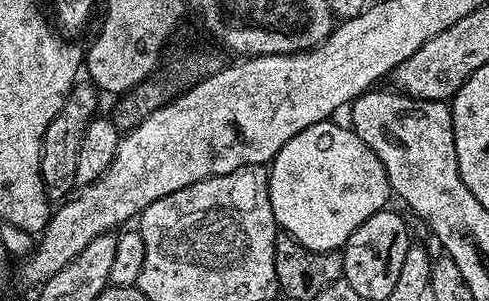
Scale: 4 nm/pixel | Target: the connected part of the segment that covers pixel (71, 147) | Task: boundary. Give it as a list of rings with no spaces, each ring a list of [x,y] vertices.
[[[80,81],[72,88],[61,112],[57,112],[49,128],[45,128],[41,148],[41,176],[47,197],[51,200],[66,199],[77,186],[77,156],[81,156],[81,140],[85,140],[85,128],[89,128],[89,124],[97,117],[98,110],[95,109],[101,97],[100,91],[90,81],[87,82]]]

